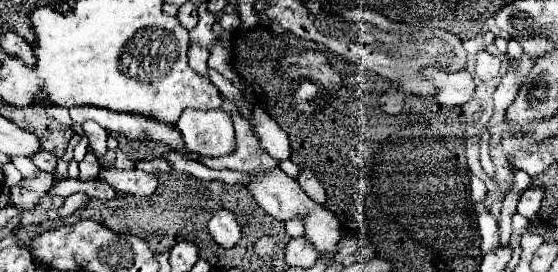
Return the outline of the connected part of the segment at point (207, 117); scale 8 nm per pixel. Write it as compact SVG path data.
M185 110L177 128L189 152L199 156L229 156L235 152L233 120L223 110Z

